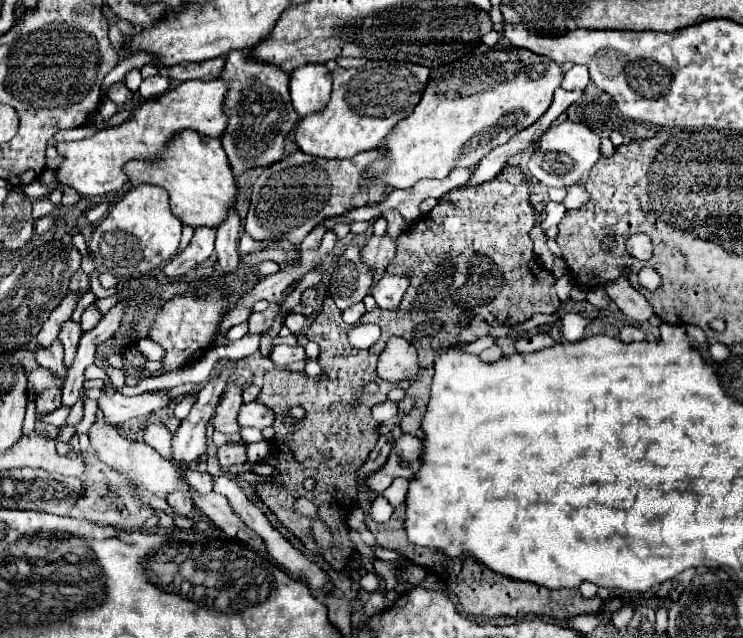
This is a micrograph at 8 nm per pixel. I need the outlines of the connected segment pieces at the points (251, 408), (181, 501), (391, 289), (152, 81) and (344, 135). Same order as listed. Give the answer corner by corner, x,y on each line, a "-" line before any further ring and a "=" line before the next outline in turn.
248,403
248,405
242,405
240,409
240,423
242,427
256,427
256,429
264,429
264,427
272,427
276,415
264,405
264,403
=
174,492
170,494
170,497
167,497
168,505
178,513
178,515
182,515
182,517
186,517
186,515
190,515
194,508
192,503
192,496
189,492
=
384,273
378,279
376,287
372,287
372,297
376,299
376,305
380,309
398,309
406,287
408,287
408,277
=
154,75
154,77
148,77
142,81
138,93
142,97
160,97
162,93
166,93
168,87
170,87
170,79
162,77
162,75
=
376,61
368,67
332,71
332,97
322,111
302,117
294,129
294,141
300,151
312,157
346,159
360,151
378,149
384,137
416,107
430,71
422,65
402,61

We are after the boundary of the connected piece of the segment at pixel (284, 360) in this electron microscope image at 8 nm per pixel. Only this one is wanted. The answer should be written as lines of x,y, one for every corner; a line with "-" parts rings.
276,345
276,347
272,349
270,359
272,359
272,363
274,363
278,369
282,369
282,367
288,367
290,363
294,363
294,361
302,361
302,359
306,359
306,353
304,353
302,347

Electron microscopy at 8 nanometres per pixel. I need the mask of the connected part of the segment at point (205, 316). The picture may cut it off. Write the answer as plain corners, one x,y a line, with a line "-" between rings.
214,289
214,293
206,295
204,299
198,299
196,293
184,293
164,305
150,329
150,339
160,343
166,351
162,359
164,371
172,371
186,363
192,363
194,349
202,351
210,347
210,339
214,339
214,327
218,327
218,319
222,319
224,315
224,303
226,297
222,295
222,289

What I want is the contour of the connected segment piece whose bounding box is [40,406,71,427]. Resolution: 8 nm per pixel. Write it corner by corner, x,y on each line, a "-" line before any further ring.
62,406
60,409
44,415
40,421
45,423
46,425
54,425
56,427
60,427
63,423
66,422
66,419
70,413
71,407

